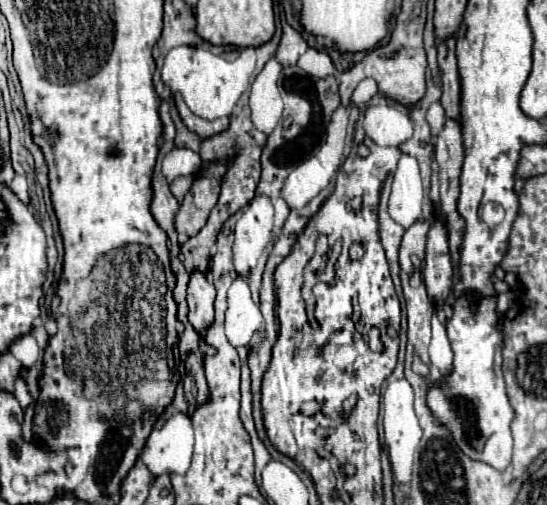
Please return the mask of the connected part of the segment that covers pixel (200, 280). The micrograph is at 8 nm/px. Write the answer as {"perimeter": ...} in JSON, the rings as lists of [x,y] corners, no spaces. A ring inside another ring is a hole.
{"perimeter":[[[192,271],[188,283],[188,319],[198,333],[202,333],[202,329],[206,329],[210,321],[214,321],[214,297],[216,289],[208,281],[206,273]]]}

